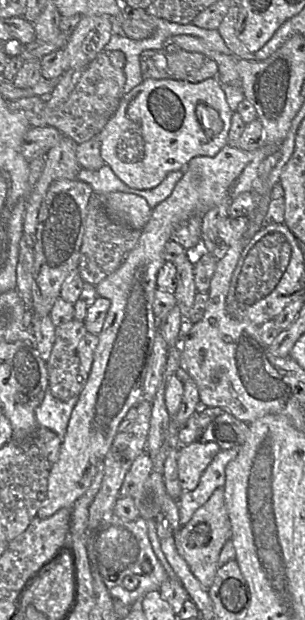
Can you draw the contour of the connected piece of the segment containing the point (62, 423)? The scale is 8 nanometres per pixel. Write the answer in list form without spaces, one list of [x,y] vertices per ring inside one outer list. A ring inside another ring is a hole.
[[[48,389],[43,401],[35,410],[35,418],[38,425],[54,431],[63,438],[77,400],[78,397],[72,397],[67,401],[61,401],[54,397]]]

